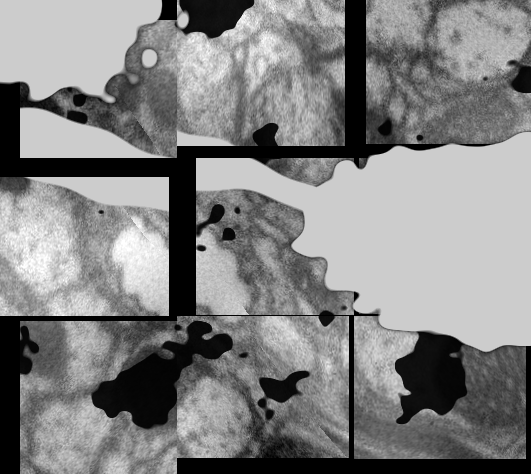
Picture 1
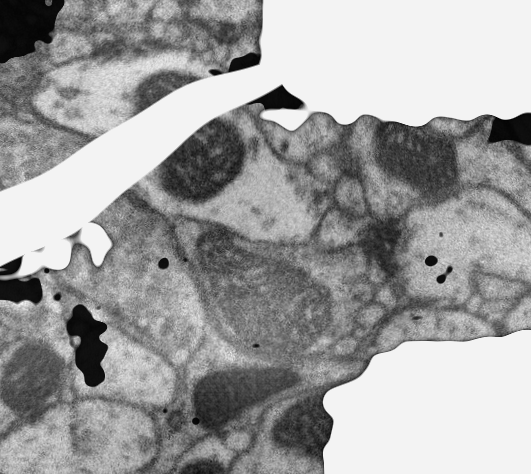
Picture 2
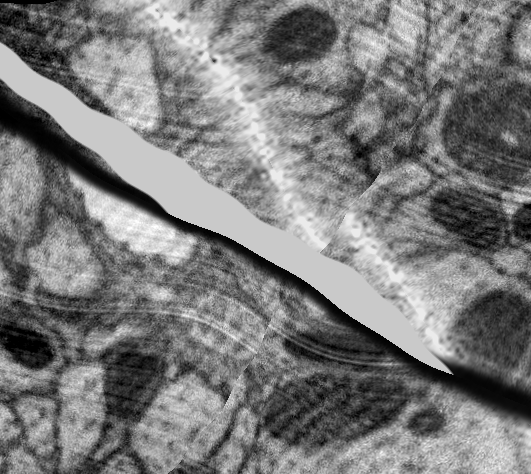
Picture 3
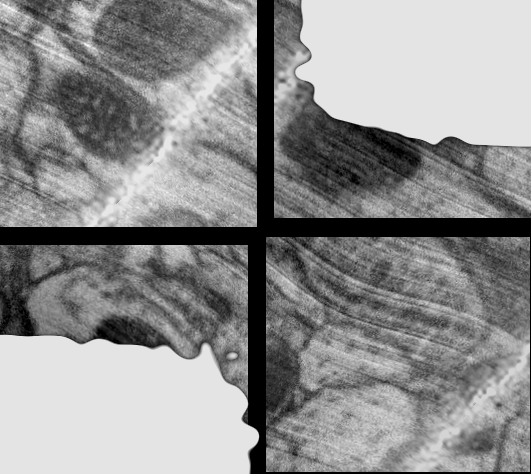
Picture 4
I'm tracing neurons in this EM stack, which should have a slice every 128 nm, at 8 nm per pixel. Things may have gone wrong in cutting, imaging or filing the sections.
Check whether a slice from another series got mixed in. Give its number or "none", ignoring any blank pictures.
none

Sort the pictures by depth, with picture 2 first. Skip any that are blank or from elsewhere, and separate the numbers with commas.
2, 4, 3, 1

